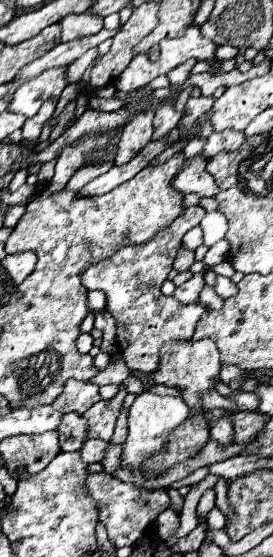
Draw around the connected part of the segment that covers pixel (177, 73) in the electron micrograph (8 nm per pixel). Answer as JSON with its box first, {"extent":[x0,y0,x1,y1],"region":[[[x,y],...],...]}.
{"extent":[167,62,195,86],"region":[[[183,62],[181,66],[175,66],[173,70],[169,70],[169,74],[167,74],[167,78],[169,78],[169,82],[173,84],[173,86],[179,86],[179,84],[183,84],[187,78],[189,78],[189,74],[191,74],[191,68],[195,66],[195,62]]]}

